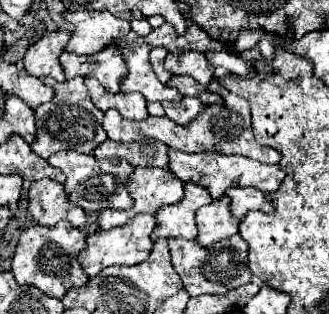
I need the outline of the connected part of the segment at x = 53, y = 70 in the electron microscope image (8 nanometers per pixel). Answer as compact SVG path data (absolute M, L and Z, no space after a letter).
M56 31L44 35L40 41L30 45L24 55L26 71L34 77L54 77L56 81L66 81L58 57L68 41L70 41L68 31Z

